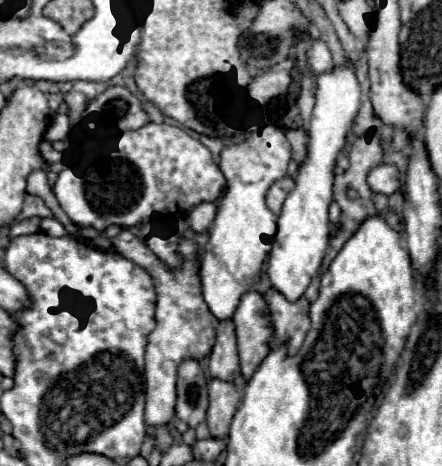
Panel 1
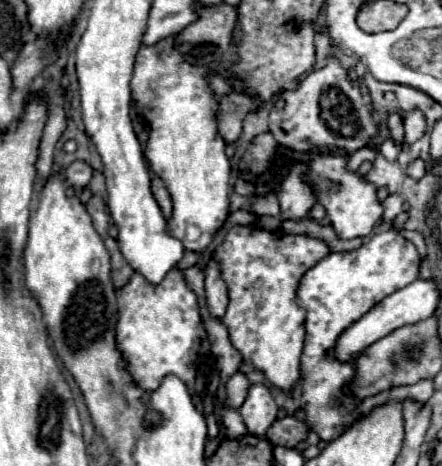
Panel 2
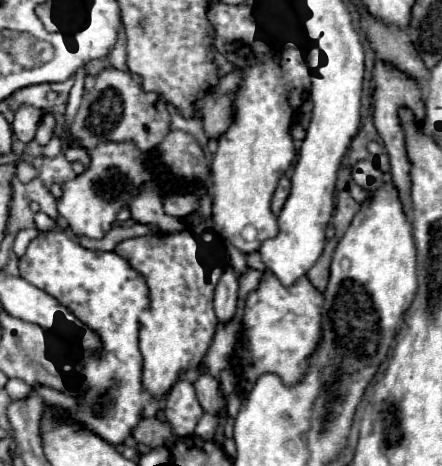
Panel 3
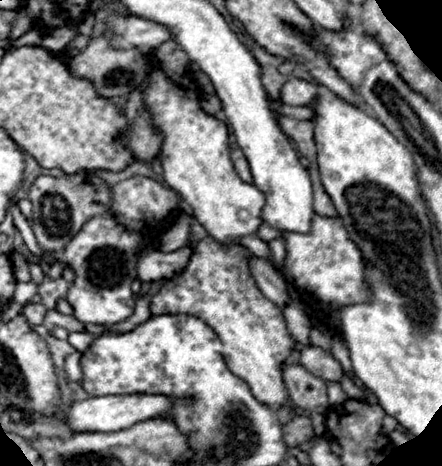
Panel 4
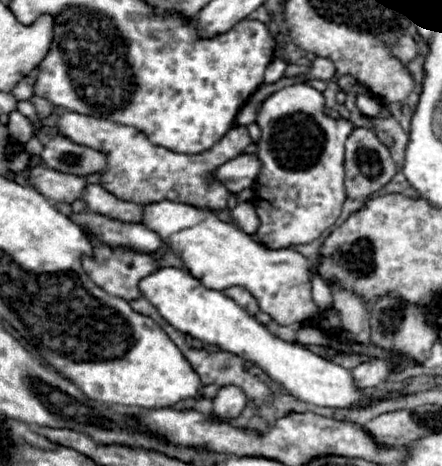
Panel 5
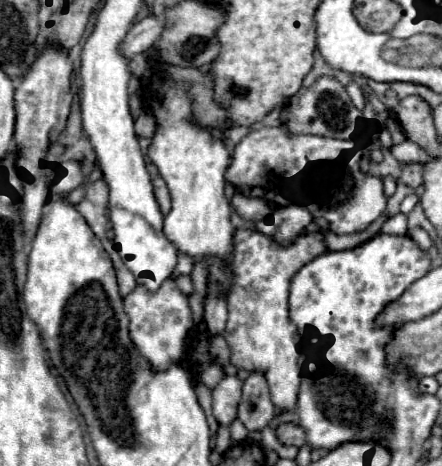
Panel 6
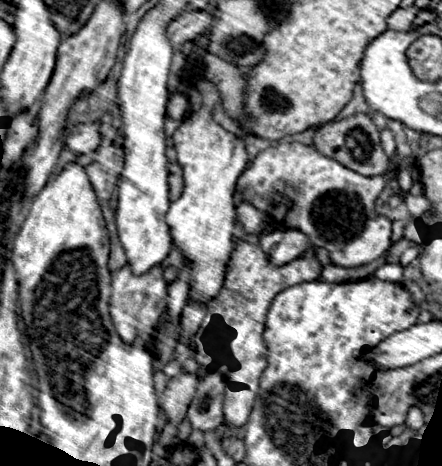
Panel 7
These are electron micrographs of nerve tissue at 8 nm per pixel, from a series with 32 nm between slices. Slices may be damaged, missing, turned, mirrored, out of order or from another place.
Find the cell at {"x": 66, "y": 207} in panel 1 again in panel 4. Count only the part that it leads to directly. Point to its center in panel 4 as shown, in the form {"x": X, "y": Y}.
{"x": 104, "y": 255}

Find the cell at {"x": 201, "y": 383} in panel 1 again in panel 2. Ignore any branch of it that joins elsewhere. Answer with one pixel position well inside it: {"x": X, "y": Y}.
{"x": 258, "y": 409}

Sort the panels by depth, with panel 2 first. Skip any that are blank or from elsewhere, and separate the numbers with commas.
2, 3, 4, 6, 7, 5, 1

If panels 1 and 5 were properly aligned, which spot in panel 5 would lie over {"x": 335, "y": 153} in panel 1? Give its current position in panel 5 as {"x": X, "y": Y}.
{"x": 266, "y": 365}

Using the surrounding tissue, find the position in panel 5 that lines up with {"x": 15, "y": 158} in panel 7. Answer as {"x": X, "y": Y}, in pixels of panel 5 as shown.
{"x": 177, "y": 446}

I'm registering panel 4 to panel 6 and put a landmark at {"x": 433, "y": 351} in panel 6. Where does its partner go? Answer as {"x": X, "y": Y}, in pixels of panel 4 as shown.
{"x": 135, "y": 461}

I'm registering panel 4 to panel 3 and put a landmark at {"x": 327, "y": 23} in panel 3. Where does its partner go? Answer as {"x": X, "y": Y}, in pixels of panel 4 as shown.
{"x": 166, "y": 4}

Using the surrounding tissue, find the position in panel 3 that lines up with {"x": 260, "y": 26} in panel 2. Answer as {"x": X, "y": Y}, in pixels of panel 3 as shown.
{"x": 181, "y": 26}

